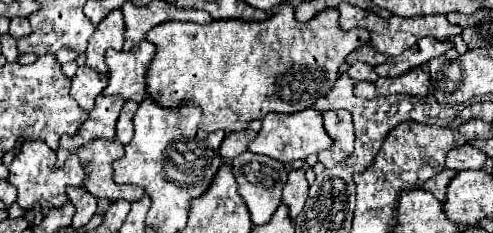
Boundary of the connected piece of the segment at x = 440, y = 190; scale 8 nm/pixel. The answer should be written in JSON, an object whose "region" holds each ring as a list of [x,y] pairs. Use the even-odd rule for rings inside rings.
{"region":[[[443,170],[441,174],[437,174],[437,176],[433,176],[431,180],[427,180],[421,188],[427,190],[427,192],[431,192],[431,194],[435,194],[435,198],[437,198],[439,202],[445,202],[445,200],[447,200],[447,184],[451,182],[453,176],[455,176],[453,170]]]}

